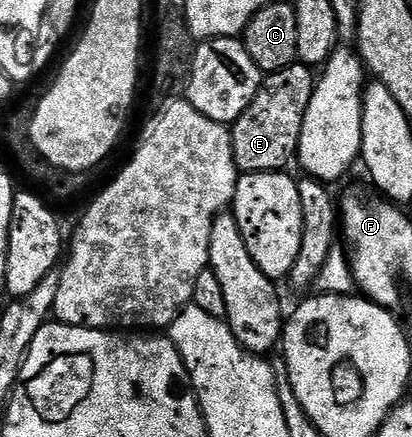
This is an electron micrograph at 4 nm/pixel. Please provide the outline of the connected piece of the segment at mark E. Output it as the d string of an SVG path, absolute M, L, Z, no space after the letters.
M300 63L270 73L262 80L261 90L255 95L251 107L247 107L231 126L235 163L242 174L275 173L284 170L285 164L296 158L314 84L314 70Z

